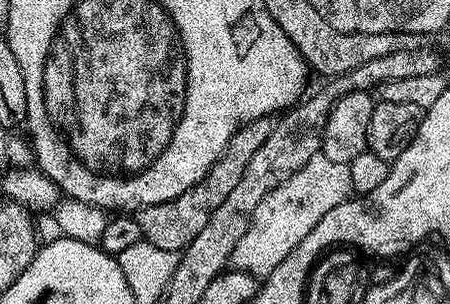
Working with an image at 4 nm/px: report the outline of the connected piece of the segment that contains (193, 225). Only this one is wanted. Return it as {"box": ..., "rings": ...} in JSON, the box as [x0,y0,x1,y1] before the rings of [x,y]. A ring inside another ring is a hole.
{"box":[134,117,274,254],"rings":[[[259,117],[250,123],[246,123],[230,139],[228,146],[224,148],[220,158],[212,164],[212,170],[203,179],[188,191],[182,191],[176,199],[170,199],[166,203],[154,203],[150,207],[142,207],[135,210],[134,216],[138,227],[142,227],[144,240],[150,242],[154,247],[162,247],[162,251],[170,251],[179,254],[190,242],[210,223],[210,215],[222,207],[226,195],[234,191],[238,179],[242,179],[242,171],[246,171],[246,163],[254,156],[254,151],[266,143],[270,136],[274,121],[272,117]]]}

